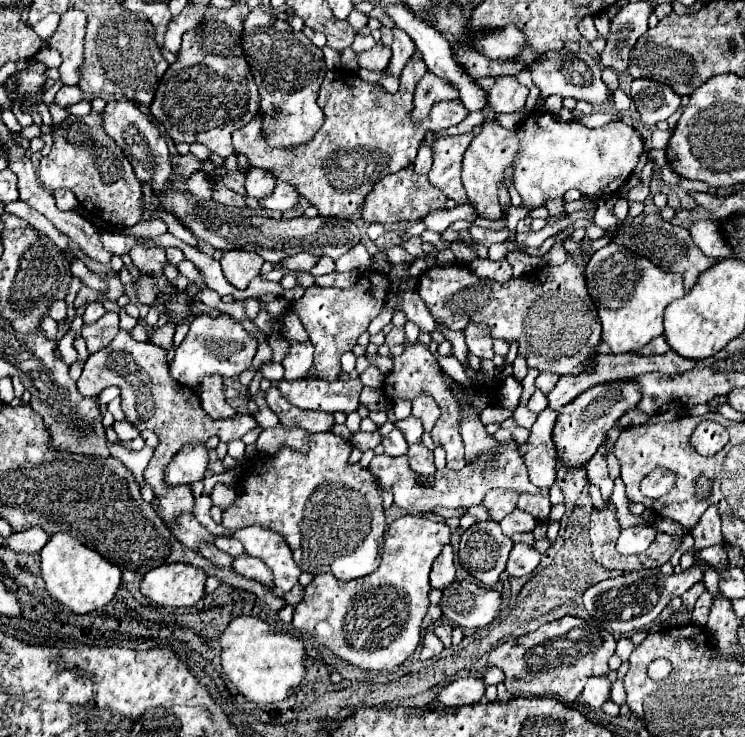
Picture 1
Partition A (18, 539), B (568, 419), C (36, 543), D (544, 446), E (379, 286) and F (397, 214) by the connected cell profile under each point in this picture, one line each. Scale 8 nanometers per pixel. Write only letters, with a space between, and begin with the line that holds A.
A C
B
D
E
F

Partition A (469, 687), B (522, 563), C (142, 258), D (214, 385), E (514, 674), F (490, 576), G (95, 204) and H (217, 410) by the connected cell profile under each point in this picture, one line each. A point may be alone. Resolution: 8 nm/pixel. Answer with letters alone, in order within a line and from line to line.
A
B
C
D H
E
F
G

